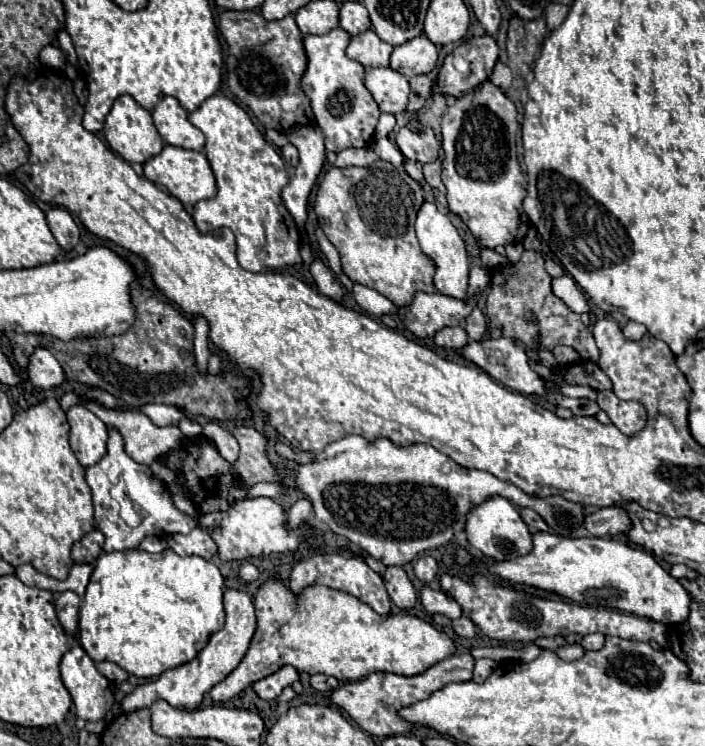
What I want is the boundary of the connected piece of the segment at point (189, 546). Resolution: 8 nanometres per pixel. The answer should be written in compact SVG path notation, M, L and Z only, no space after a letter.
M199 525L189 535L171 535L171 537L167 537L167 545L177 555L199 555L203 559L211 559L217 553L215 541Z

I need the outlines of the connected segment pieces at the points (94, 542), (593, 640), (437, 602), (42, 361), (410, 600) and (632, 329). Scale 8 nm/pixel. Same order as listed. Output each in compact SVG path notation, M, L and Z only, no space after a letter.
M97 529L85 535L73 549L73 557L77 563L95 563L101 553L103 553L103 533L99 533Z
M592 633L583 636L581 645L585 650L597 651L603 647L605 636L601 633Z
M423 587L421 593L419 593L419 599L421 599L421 605L427 613L435 615L435 613L441 613L449 619L459 619L463 615L461 607L451 599L447 597L443 591L435 591L431 587Z
M35 349L27 365L29 381L39 389L53 389L63 383L63 369L47 349Z
M387 567L385 575L383 575L383 581L385 581L385 587L387 587L387 593L391 597L391 601L407 611L415 605L417 601L417 593L407 577L407 573L403 571L403 567Z
M629 321L629 323L623 327L623 335L625 335L627 339L631 339L631 341L641 339L645 333L647 333L647 327L643 327L643 325L639 325L639 323L633 323L633 321Z

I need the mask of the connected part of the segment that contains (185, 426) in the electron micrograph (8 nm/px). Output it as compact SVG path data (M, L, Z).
M187 419L187 421L181 421L179 429L187 435L187 437L197 437L201 435L201 425L195 421L195 419Z

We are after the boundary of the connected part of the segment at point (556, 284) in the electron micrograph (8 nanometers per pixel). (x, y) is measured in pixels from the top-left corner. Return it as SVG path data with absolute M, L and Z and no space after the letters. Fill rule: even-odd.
M563 275L563 277L553 279L551 287L553 287L553 295L557 295L571 311L575 311L579 315L589 311L589 305L587 305L585 295L581 293L581 289L575 285L575 281L569 275Z

